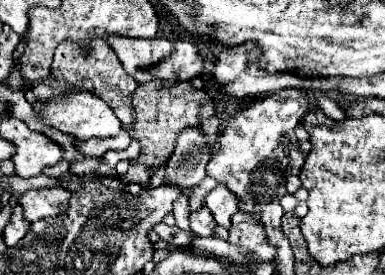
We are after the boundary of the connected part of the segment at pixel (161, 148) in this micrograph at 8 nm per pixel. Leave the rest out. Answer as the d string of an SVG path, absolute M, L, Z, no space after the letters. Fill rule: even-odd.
M151 80L147 84L139 84L135 94L131 96L131 108L135 112L135 124L129 136L141 144L141 154L131 162L125 174L113 172L113 176L127 184L143 184L143 186L149 182L147 170L151 166L161 166L165 158L171 156L179 132L185 126L199 126L197 116L209 118L211 114L215 114L215 104L205 90L195 90L189 82L169 84L163 80Z

